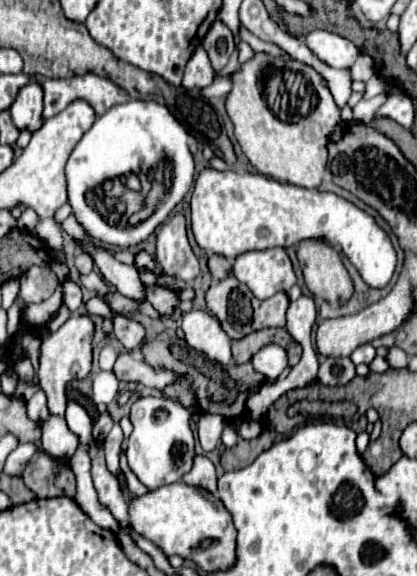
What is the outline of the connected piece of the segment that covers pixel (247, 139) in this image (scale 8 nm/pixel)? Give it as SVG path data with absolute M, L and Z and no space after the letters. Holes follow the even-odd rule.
M255 52L251 60L243 62L231 74L231 92L227 94L225 108L235 126L235 138L243 148L249 162L265 176L275 178L279 182L289 182L303 188L317 188L321 184L325 164L327 164L327 142L333 128L341 122L341 108L335 104L328 88L321 84L321 76L311 66L298 60L285 63L281 58L273 58L265 52ZM271 69L289 69L302 73L313 86L318 102L317 106L297 122L283 122L279 120L265 102L263 96L263 82L261 72Z

